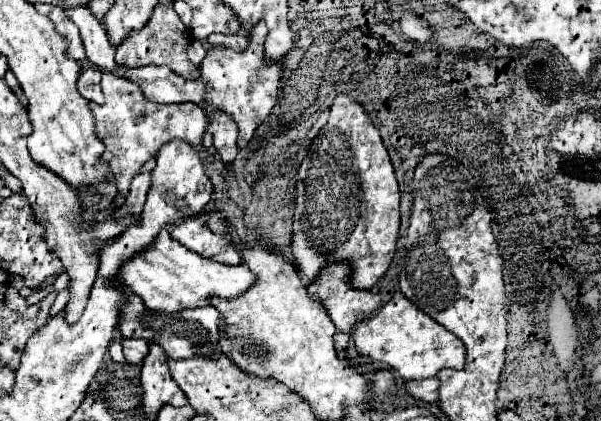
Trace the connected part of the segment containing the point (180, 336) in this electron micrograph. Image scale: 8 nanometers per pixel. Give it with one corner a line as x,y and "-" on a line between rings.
127,290
127,304
123,304
119,310
119,330
123,338
143,338
147,342
155,342
173,360
191,358
195,354
205,354
205,356
213,354
219,342
219,322
221,322
221,316
213,306
181,310
181,312
171,312
171,314
153,312
153,310
147,310
141,298
137,298
137,294
129,290

